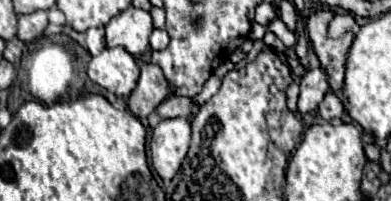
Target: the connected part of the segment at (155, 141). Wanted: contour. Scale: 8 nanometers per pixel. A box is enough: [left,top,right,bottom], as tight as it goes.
[151,117,191,183]

